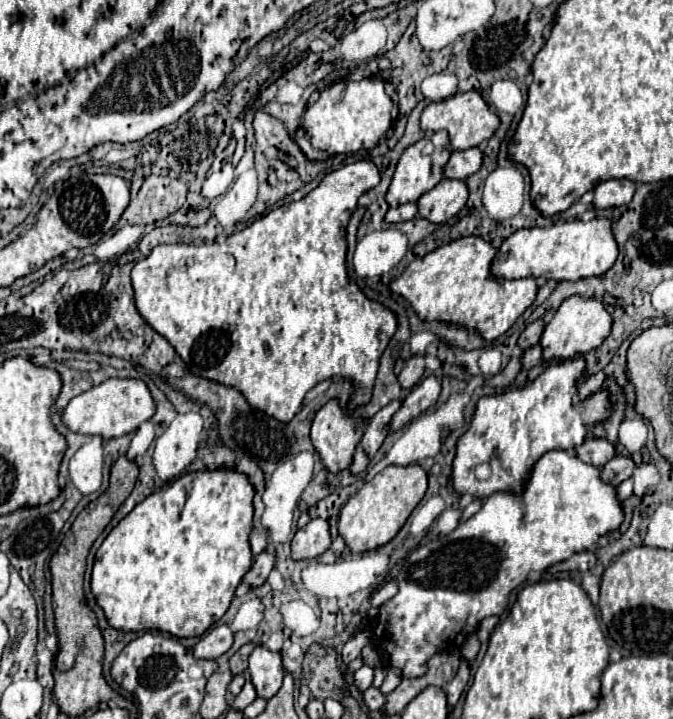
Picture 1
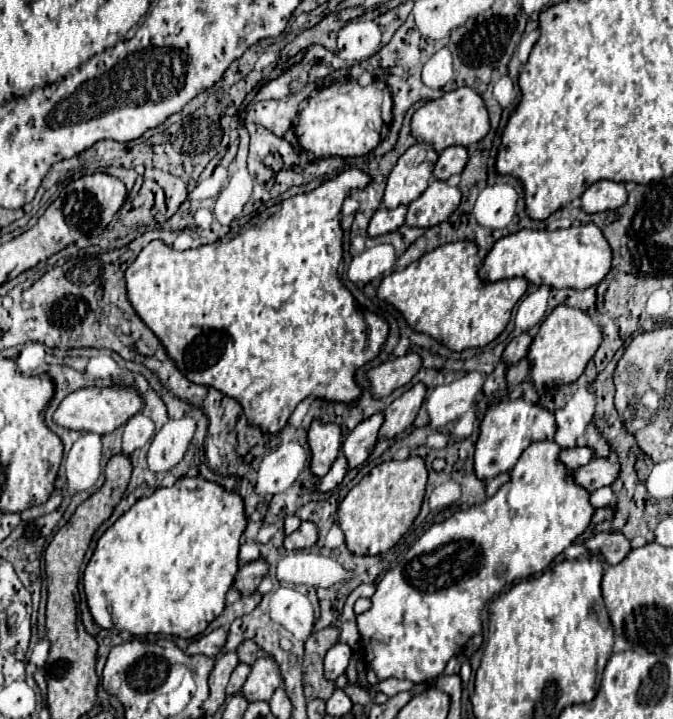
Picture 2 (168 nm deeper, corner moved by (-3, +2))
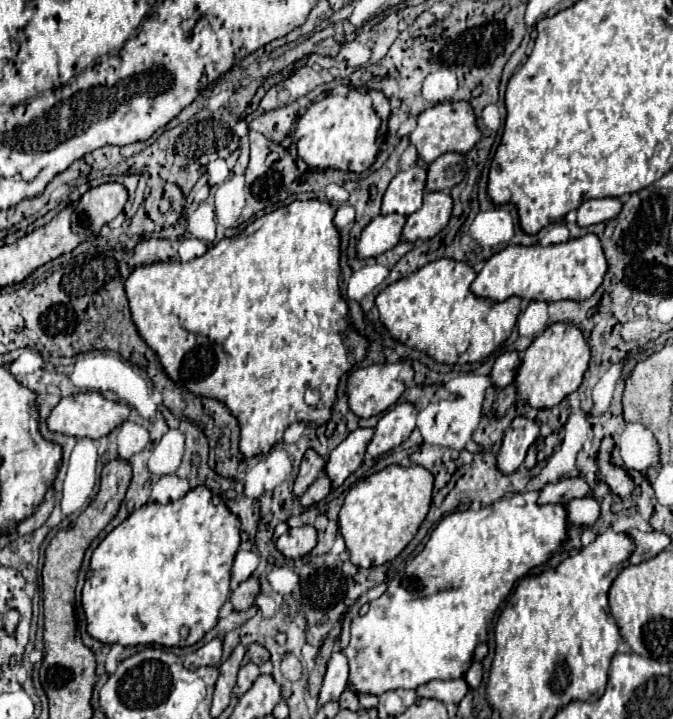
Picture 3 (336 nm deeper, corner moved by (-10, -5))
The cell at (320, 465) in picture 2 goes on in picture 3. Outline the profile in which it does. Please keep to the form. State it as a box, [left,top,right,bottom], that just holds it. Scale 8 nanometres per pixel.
[294,448,326,496]

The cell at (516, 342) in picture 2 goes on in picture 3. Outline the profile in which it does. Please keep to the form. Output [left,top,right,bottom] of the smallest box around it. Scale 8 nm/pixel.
[492,350,522,388]

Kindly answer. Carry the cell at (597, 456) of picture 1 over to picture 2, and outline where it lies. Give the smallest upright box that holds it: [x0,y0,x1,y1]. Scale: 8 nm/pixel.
[559,447,593,469]

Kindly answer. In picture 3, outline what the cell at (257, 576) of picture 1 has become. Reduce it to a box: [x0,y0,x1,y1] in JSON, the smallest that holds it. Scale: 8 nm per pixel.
[230,576,260,610]

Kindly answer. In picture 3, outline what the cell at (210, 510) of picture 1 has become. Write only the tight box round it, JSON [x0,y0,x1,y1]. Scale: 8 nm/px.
[82,486,240,648]

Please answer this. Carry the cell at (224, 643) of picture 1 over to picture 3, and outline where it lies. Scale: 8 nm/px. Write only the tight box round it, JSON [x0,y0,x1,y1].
[184,638,222,670]

